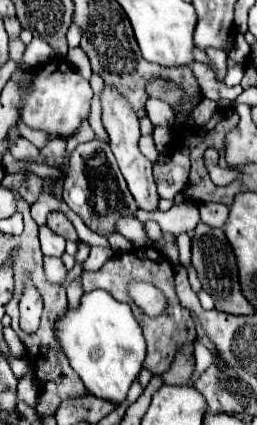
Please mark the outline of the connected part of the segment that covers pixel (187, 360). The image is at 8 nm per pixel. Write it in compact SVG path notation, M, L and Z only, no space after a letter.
M184 345L176 354L170 370L161 375L165 384L190 385L190 378L194 371L194 345Z

